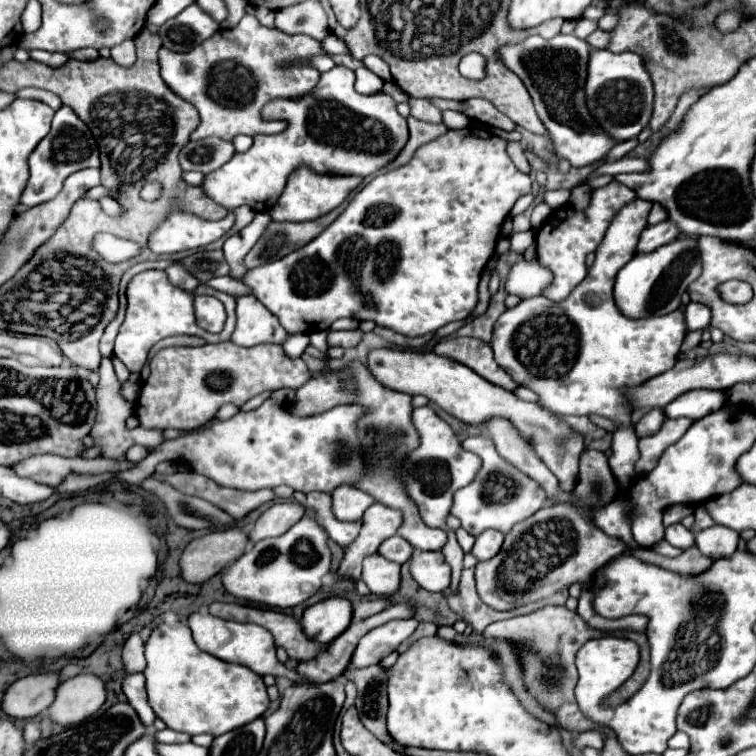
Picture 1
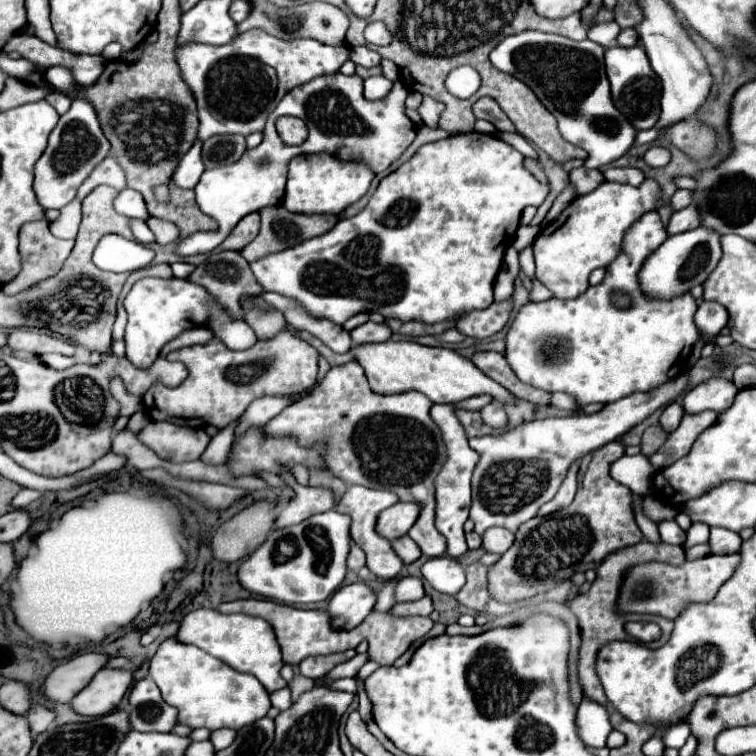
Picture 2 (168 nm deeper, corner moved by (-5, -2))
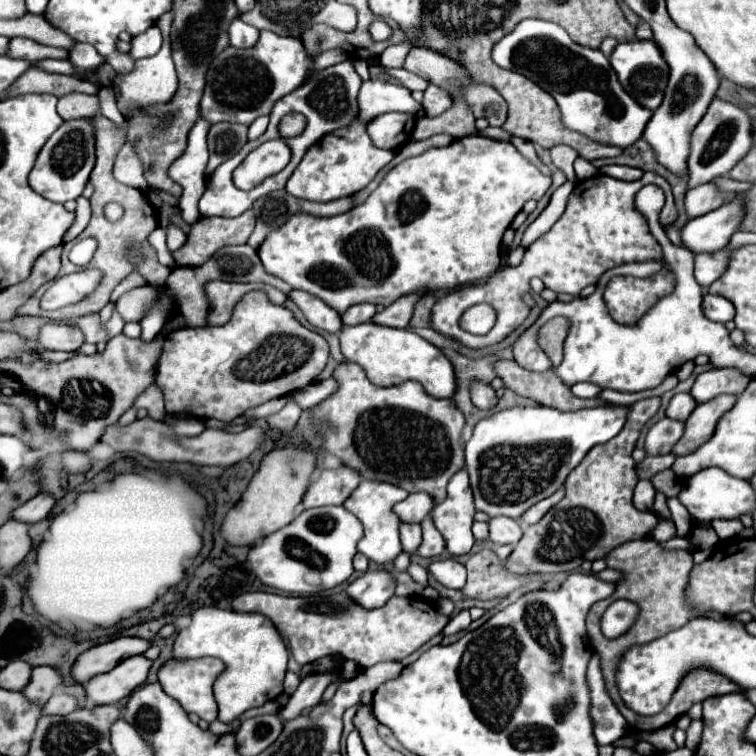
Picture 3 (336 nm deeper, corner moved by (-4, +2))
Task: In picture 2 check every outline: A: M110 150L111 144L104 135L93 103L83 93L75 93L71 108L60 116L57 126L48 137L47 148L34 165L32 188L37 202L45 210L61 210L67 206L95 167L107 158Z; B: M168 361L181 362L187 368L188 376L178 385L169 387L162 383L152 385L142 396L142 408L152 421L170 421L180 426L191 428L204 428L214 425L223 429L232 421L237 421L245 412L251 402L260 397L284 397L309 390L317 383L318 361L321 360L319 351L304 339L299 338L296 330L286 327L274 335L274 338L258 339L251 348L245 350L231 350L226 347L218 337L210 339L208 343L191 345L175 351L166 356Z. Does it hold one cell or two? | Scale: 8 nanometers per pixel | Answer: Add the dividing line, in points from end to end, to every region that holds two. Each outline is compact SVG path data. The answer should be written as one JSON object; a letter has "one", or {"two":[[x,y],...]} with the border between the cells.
{"A":"one","B":"one"}

